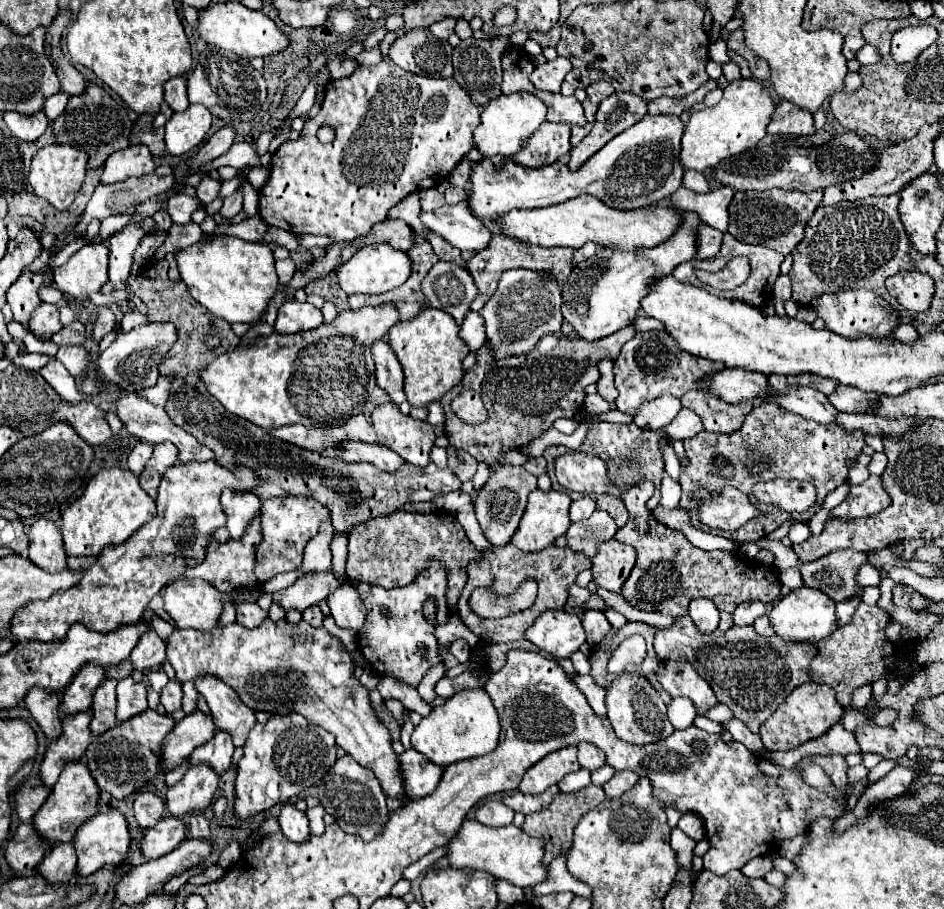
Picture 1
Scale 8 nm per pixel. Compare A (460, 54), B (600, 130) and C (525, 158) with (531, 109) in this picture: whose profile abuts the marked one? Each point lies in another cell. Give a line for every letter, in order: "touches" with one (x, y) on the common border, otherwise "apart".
A: touches (492, 99)
B: apart
C: touches (528, 137)

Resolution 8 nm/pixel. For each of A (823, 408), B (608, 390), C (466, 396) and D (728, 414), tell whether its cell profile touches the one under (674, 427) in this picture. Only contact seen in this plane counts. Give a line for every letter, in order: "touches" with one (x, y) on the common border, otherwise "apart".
A: apart
B: apart
C: apart
D: touches (697, 415)

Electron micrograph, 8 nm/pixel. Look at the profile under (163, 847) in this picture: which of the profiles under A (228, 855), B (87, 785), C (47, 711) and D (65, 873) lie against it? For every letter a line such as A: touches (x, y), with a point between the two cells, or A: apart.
A: apart
B: apart
C: apart
D: apart

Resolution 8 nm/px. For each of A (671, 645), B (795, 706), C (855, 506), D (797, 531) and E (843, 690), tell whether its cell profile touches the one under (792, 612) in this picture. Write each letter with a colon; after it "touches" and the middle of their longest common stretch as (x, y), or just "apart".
A: touches (783, 638)
B: apart
C: apart
D: apart
E: touches (828, 635)

